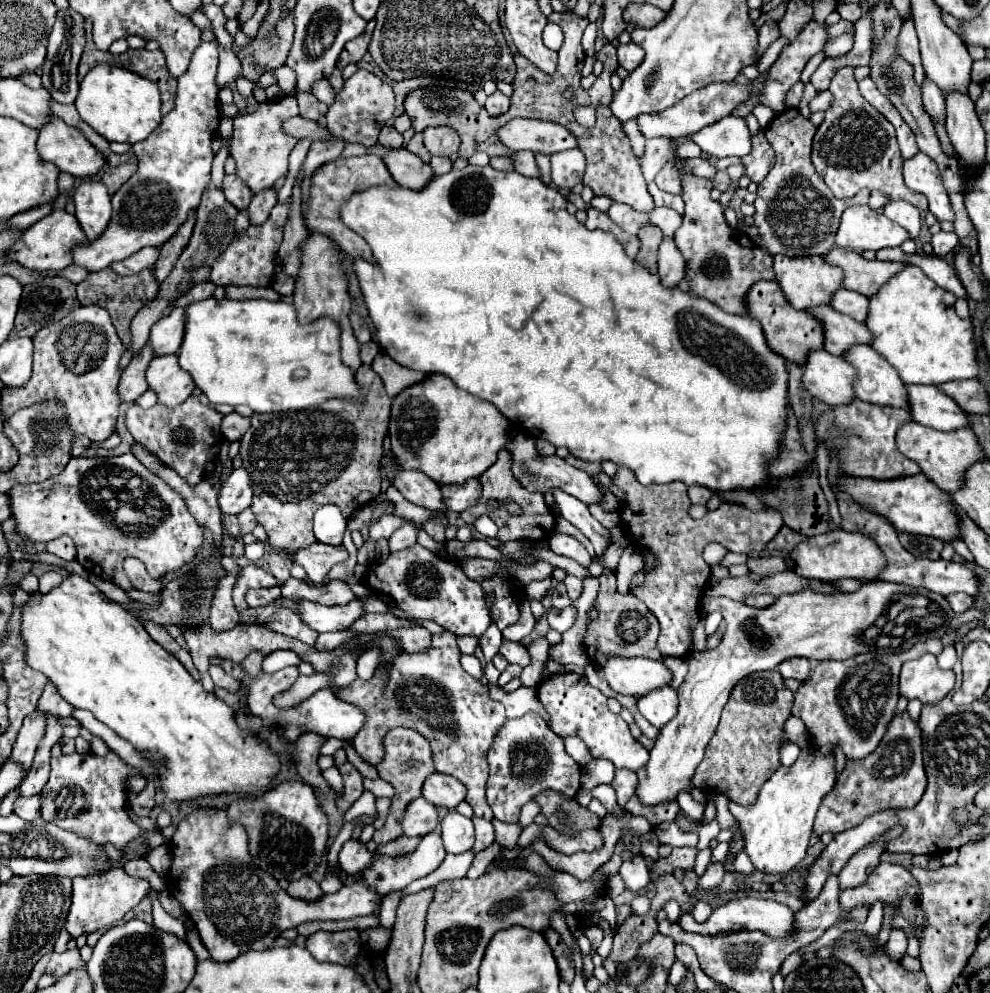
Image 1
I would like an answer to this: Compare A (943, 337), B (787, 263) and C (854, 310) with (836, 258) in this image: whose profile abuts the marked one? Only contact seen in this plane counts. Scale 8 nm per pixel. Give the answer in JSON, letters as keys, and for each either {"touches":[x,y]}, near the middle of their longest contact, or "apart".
{"A":{"touches":[886,281]},"B":{"touches":[835,266]},"C":{"touches":[855,291]}}

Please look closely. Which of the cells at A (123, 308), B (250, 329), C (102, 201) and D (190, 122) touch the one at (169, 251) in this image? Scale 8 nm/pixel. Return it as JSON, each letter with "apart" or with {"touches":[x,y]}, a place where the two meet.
{"A":{"touches":[155,276]},"B":"apart","C":"apart","D":{"touches":[178,227]}}

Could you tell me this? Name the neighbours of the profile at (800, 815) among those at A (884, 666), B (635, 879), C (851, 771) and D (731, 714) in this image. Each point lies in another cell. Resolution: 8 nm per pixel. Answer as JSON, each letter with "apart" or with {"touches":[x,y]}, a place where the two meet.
{"A":{"touches":[820,753]},"B":"apart","C":{"touches":[821,802]},"D":{"touches":[757,792]}}

